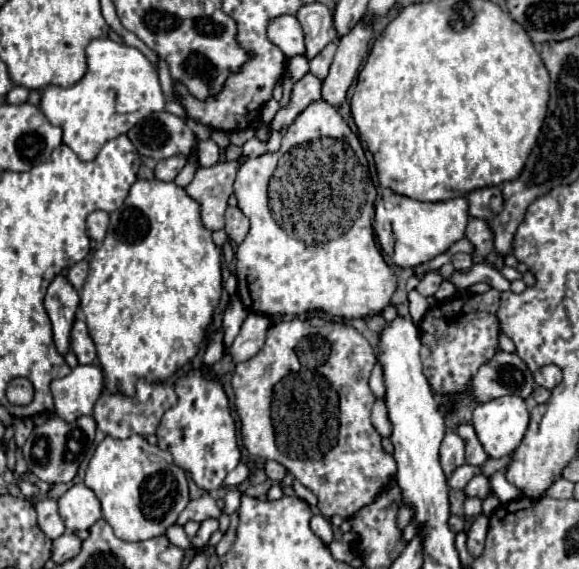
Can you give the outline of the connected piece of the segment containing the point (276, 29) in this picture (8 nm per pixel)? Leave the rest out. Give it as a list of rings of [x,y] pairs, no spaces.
[[[277,16],[275,20],[271,20],[271,24],[267,26],[267,36],[275,46],[281,48],[287,60],[305,52],[303,30],[295,16]]]

